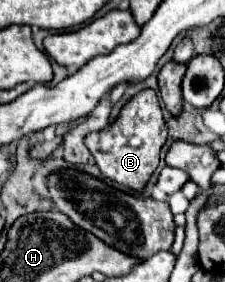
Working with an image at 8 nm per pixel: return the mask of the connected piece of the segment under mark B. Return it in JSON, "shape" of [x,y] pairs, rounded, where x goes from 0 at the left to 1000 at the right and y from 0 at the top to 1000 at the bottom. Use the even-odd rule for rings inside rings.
{"shape":[[[649,312],[542,376],[524,418],[489,447],[400,468],[382,482],[382,518],[471,631],[622,681],[711,574],[711,525],[729,518],[738,482],[747,461],[702,333],[676,312]]]}

